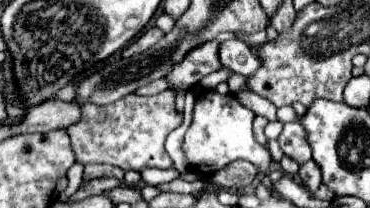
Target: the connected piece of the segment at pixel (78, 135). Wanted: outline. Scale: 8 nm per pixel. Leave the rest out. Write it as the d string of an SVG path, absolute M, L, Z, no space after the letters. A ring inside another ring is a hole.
M165 90L155 96L129 94L107 106L85 104L81 108L81 120L67 128L75 158L79 164L87 162L109 162L123 170L143 168L173 168L169 154L165 152L165 138L183 122L183 114L175 110L175 92ZM145 126L149 130L149 140L145 142Z

